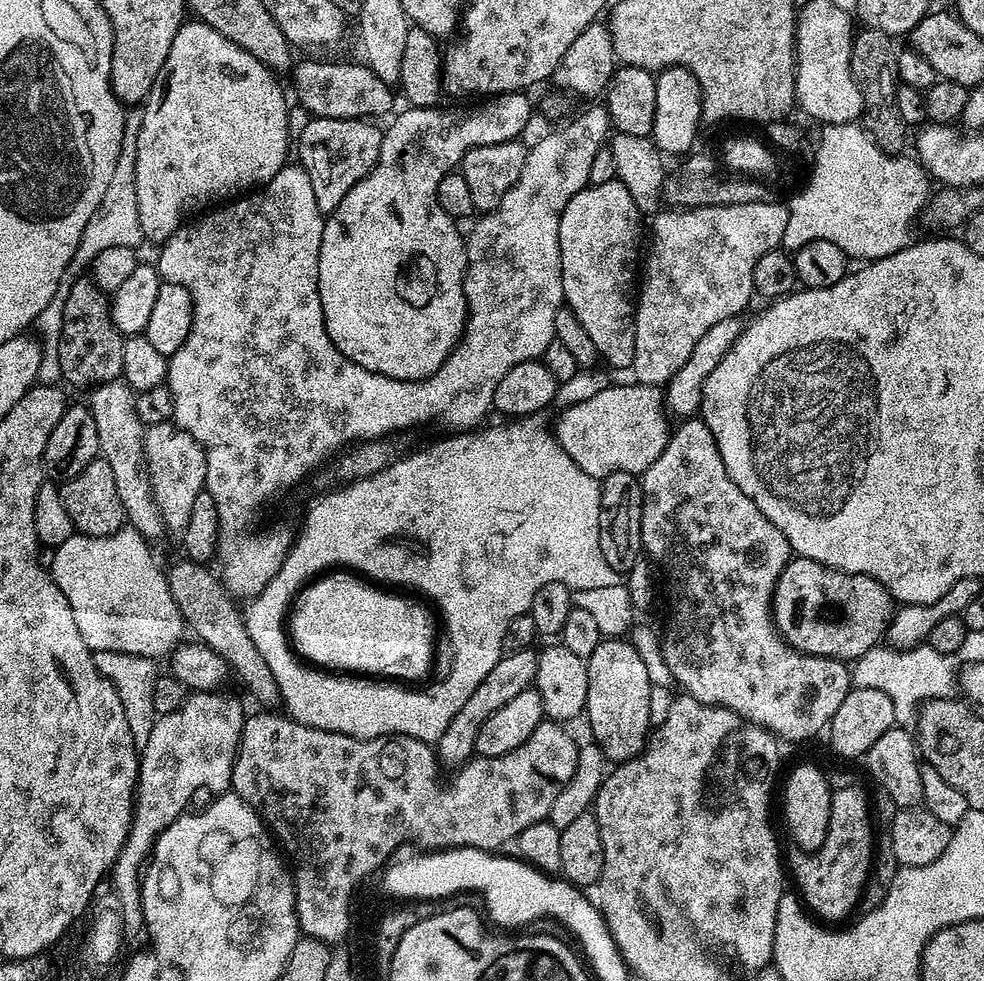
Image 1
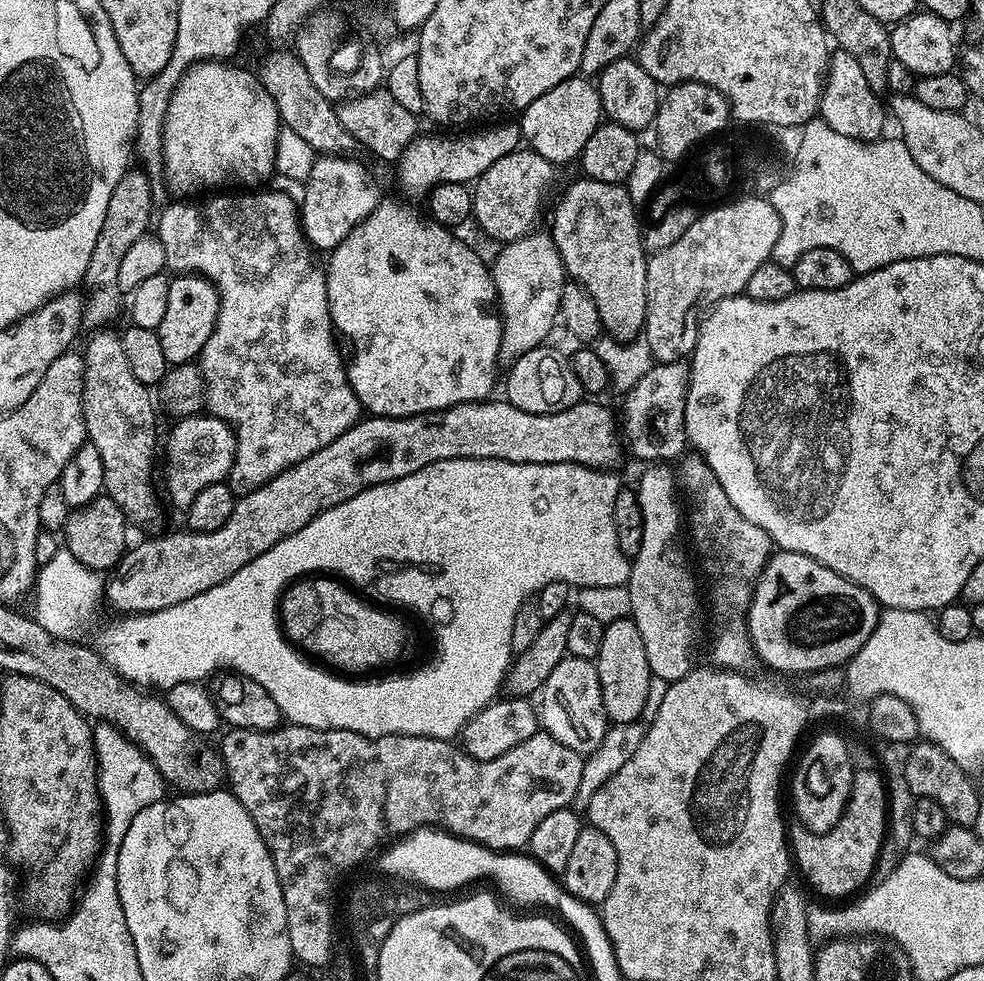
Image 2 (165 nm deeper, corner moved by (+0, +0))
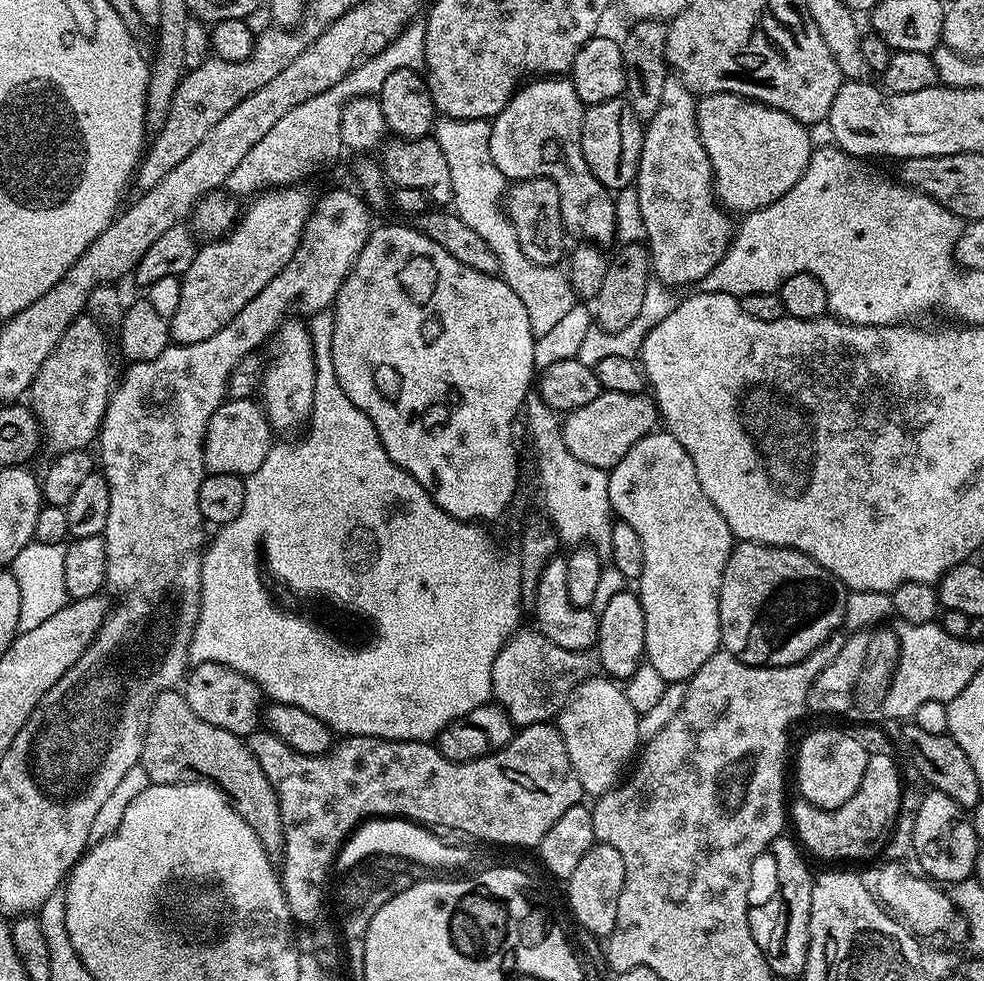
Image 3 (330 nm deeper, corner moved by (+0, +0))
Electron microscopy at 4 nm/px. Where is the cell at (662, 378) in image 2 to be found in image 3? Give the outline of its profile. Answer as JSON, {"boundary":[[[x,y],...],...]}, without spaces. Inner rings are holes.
{"boundary":[[[601,391],[594,402],[586,402],[586,406],[578,406],[567,413],[562,420],[565,448],[582,462],[603,470],[611,470],[638,442],[658,424],[658,409],[655,399],[644,392],[618,394]]]}

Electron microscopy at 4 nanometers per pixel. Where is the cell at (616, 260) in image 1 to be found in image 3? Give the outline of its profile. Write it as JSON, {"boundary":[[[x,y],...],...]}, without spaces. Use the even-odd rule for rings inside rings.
{"boundary":[[[532,78],[521,83],[509,104],[491,121],[490,158],[502,170],[505,181],[533,180],[536,176],[552,180],[558,186],[565,229],[581,241],[605,246],[617,239],[615,199],[594,178],[582,154],[580,127],[585,107],[571,79]]]}

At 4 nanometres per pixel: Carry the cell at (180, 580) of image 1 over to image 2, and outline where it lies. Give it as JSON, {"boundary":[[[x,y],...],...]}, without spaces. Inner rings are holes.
{"boundary":[[[108,328],[96,331],[88,340],[84,357],[84,392],[81,396],[84,410],[84,422],[87,426],[87,439],[102,457],[105,493],[114,496],[125,517],[150,517],[156,506],[154,490],[150,478],[152,460],[156,448],[156,416],[150,394],[151,389],[135,378],[130,364],[123,353],[119,333]]]}

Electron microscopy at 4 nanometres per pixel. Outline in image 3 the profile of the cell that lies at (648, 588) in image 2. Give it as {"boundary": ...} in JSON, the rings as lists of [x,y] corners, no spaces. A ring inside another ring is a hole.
{"boundary":[[[653,430],[638,442],[634,442],[634,446],[630,446],[630,450],[611,468],[607,475],[611,511],[619,519],[634,526],[638,538],[642,538],[642,574],[638,581],[638,595],[642,602],[642,614],[646,618],[646,642],[644,643],[646,662],[650,666],[654,666],[654,670],[658,670],[658,674],[662,674],[662,678],[666,682],[687,682],[699,670],[702,662],[706,662],[706,658],[710,658],[722,648],[720,643],[720,587],[722,586],[722,574],[726,570],[726,562],[734,547],[732,531],[730,526],[726,526],[726,518],[722,518],[722,514],[718,514],[718,506],[714,506],[714,502],[710,502],[710,498],[706,498],[706,494],[698,482],[698,474],[694,470],[694,462],[690,458],[690,454],[684,449],[682,442],[678,442],[678,438],[674,438],[667,430]]]}

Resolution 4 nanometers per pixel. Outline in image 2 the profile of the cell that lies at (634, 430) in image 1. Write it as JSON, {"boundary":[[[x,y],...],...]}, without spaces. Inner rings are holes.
{"boundary":[[[503,398],[492,399],[456,404],[452,408],[418,416],[372,416],[361,419],[322,450],[310,454],[302,462],[278,473],[266,483],[243,493],[237,499],[234,510],[230,510],[230,518],[226,518],[222,526],[209,532],[172,532],[169,536],[156,536],[153,540],[142,541],[141,544],[133,543],[107,577],[107,603],[109,600],[117,608],[117,613],[139,614],[157,612],[178,602],[186,602],[186,598],[194,598],[199,592],[218,586],[223,580],[242,570],[242,566],[273,548],[279,540],[309,524],[323,509],[340,504],[372,485],[412,475],[420,468],[439,460],[472,457],[482,460],[509,460],[510,463],[584,464],[595,469],[607,469],[615,462],[618,436],[612,433],[610,409],[603,408],[600,404],[581,402],[561,412],[530,414],[526,410],[518,410]]]}

